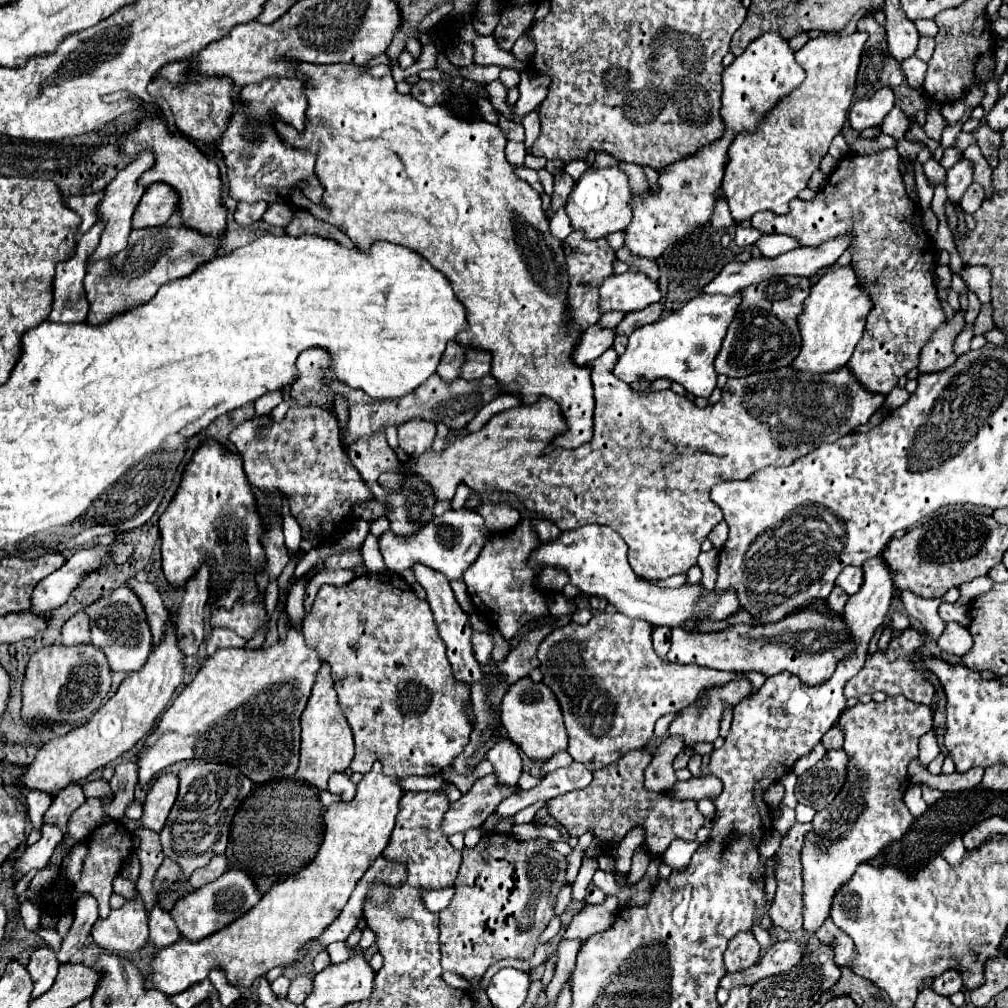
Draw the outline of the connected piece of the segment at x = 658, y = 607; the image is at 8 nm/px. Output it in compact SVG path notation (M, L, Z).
M589 524L589 526L575 528L575 530L567 530L567 532L561 532L559 538L555 538L555 540L541 542L529 554L527 566L531 570L541 570L545 566L561 568L569 576L569 582L575 584L583 594L587 594L587 596L603 596L603 598L607 598L609 604L613 604L617 608L617 612L621 612L621 614L625 614L629 618L645 620L645 622L653 624L653 626L667 626L667 628L677 628L679 626L679 628L685 628L685 624L689 620L693 620L695 626L697 626L701 622L727 620L733 614L741 612L741 604L739 604L735 588L727 588L727 590L715 590L715 588L713 590L705 590L701 582L699 584L683 584L681 588L661 588L661 586L653 584L651 580L645 580L645 578L637 576L633 572L633 568L629 566L627 544L621 540L621 536L617 532L613 532L611 528L597 526L597 524Z

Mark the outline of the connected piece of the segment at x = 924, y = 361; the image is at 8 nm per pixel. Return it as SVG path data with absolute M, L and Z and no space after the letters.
M957 312L955 318L947 324L943 324L929 340L929 344L925 344L925 348L921 350L919 356L919 374L929 374L929 372L939 372L941 368L947 368L949 364L953 364L953 360L957 358L957 354L953 352L953 340L955 336L961 332L965 320L963 320L963 312Z

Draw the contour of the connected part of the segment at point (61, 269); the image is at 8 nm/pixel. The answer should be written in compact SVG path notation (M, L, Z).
M95 224L87 234L83 234L77 242L77 250L73 252L71 258L63 260L57 264L57 272L53 278L53 308L49 314L49 322L57 324L81 324L87 318L89 302L85 300L85 290L83 290L83 278L85 278L85 262L93 254L93 248L97 248L97 240L101 236L101 224Z

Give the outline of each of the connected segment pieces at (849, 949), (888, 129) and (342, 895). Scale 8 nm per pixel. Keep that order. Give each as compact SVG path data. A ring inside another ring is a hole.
M827 917L827 922L817 930L817 938L823 944L831 944L833 946L834 961L839 966L846 966L855 960L857 950L853 940L838 928L833 928L831 918Z
M895 106L887 116L885 116L885 134L893 136L895 140L901 140L905 136L905 130L909 126L909 120L905 116L905 112Z
M377 760L357 784L357 794L353 800L339 800L327 808L323 816L323 842L311 864L273 884L271 890L263 894L259 904L215 934L199 942L181 938L163 948L151 962L147 986L159 988L167 996L173 996L205 980L209 970L215 966L225 968L227 980L233 986L251 986L255 978L267 974L271 968L291 964L297 950L305 942L317 938L323 928L337 918L337 912L341 912L347 904L359 878L389 844L395 828L395 816L399 812L397 804L403 794L405 790L401 788L401 778L383 774L383 764Z

